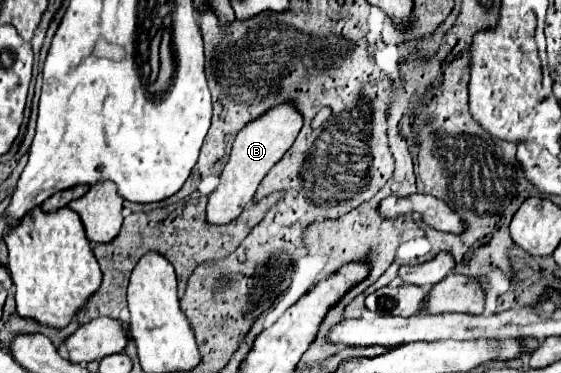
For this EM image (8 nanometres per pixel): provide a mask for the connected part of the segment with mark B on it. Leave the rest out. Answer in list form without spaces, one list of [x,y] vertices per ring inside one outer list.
[[[286,102],[268,110],[264,116],[246,124],[240,130],[232,148],[232,154],[220,174],[220,186],[208,198],[206,220],[210,220],[210,224],[216,224],[216,226],[228,224],[242,214],[242,210],[252,202],[254,192],[260,186],[262,178],[286,154],[290,144],[296,140],[300,128],[302,128],[302,116],[296,112],[292,104]]]

